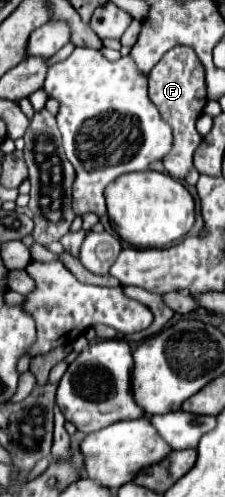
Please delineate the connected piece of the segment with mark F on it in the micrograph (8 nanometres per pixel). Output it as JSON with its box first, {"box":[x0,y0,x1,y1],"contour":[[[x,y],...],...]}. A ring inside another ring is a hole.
{"box":[149,46,207,180],"contour":[[[175,46],[173,50],[165,52],[165,56],[149,72],[149,98],[157,106],[161,118],[173,130],[173,146],[161,162],[163,162],[165,170],[169,172],[169,176],[173,176],[177,180],[185,180],[185,176],[193,168],[193,152],[197,150],[197,146],[203,140],[203,136],[195,130],[195,122],[203,114],[203,108],[207,104],[205,70],[203,70],[197,54],[193,54],[193,48]]]}

